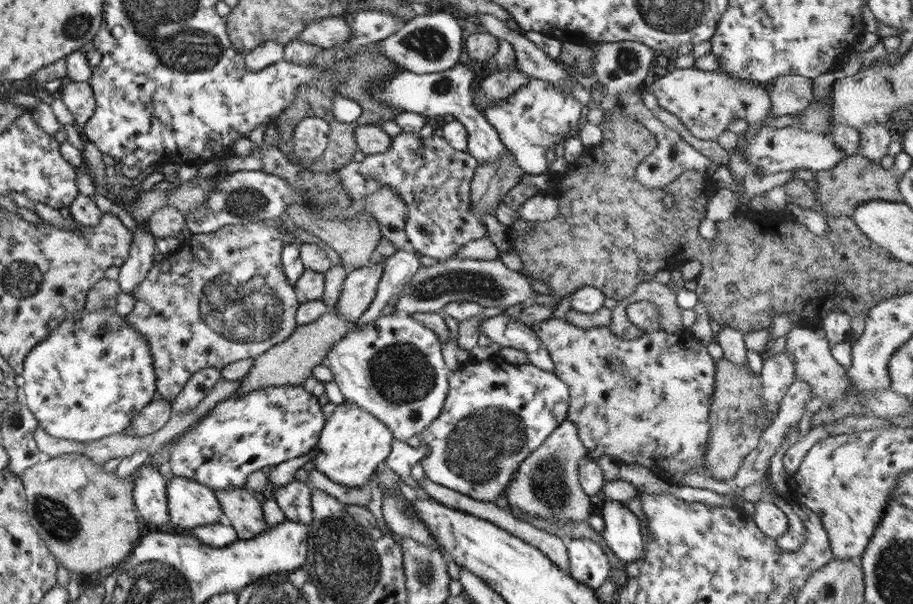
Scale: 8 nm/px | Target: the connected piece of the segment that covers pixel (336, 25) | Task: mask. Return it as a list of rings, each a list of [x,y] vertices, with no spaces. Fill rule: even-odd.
[[[325,17],[305,25],[295,39],[325,49],[347,42],[350,36],[351,29],[343,18]]]

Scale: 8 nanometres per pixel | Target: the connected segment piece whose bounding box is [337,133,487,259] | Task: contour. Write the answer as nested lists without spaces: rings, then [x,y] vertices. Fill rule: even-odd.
[[[400,133],[390,138],[386,152],[365,156],[362,162],[349,161],[341,168],[337,183],[352,202],[381,187],[393,189],[405,207],[405,236],[413,251],[434,259],[447,259],[469,240],[487,236],[483,220],[470,208],[470,181],[477,166],[469,153],[450,148],[439,135],[421,138],[415,133]]]

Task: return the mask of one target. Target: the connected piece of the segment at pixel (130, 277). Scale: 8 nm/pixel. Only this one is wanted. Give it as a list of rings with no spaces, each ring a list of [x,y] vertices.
[[[135,221],[135,230],[131,230],[131,246],[127,258],[118,266],[116,282],[121,292],[131,295],[131,291],[141,283],[153,265],[154,236],[149,233],[147,224]]]

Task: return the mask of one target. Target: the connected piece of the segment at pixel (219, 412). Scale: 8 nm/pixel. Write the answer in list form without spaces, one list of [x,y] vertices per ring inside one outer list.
[[[302,385],[269,386],[245,394],[234,393],[206,410],[190,428],[170,445],[167,460],[174,476],[191,479],[211,490],[243,488],[247,476],[263,466],[276,464],[305,454],[315,446],[324,420],[316,396],[305,391]]]

